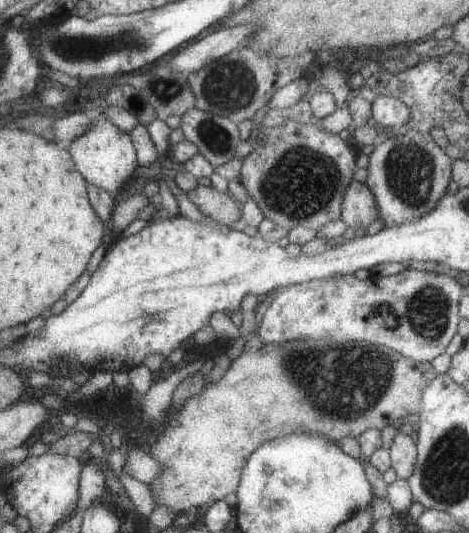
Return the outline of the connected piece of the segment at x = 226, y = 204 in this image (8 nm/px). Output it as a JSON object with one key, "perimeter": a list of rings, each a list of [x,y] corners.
{"perimeter":[[[196,186],[186,195],[197,210],[216,223],[229,226],[241,220],[241,204],[230,193],[221,193],[212,186]]]}

